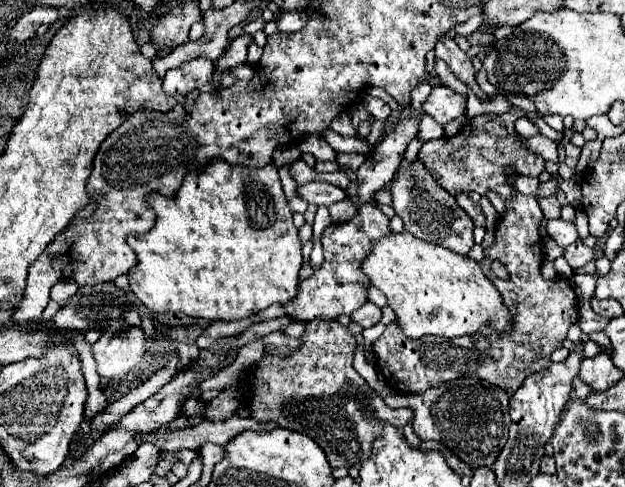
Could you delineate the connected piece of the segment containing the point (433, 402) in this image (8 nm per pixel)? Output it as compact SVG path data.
M357 337L357 351L355 351L355 369L367 379L367 383L391 405L391 407L407 407L413 411L413 429L421 439L437 439L443 445L447 445L461 461L465 461L469 467L477 469L481 465L491 467L505 441L507 441L507 429L511 425L509 417L509 395L495 385L483 383L479 379L453 379L449 383L443 383L439 387L433 387L425 393L407 393L401 395L397 391L391 391L385 387L381 377L377 377L377 369L365 361L363 355L363 337Z

